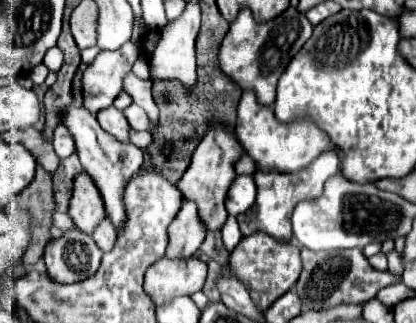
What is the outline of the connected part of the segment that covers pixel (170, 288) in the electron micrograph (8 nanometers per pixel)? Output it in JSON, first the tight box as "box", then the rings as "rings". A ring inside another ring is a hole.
{"box":[144,258,206,304],"rings":[[[160,258],[144,278],[144,290],[154,304],[168,302],[174,296],[190,296],[202,290],[206,282],[206,264],[198,258]]]}

